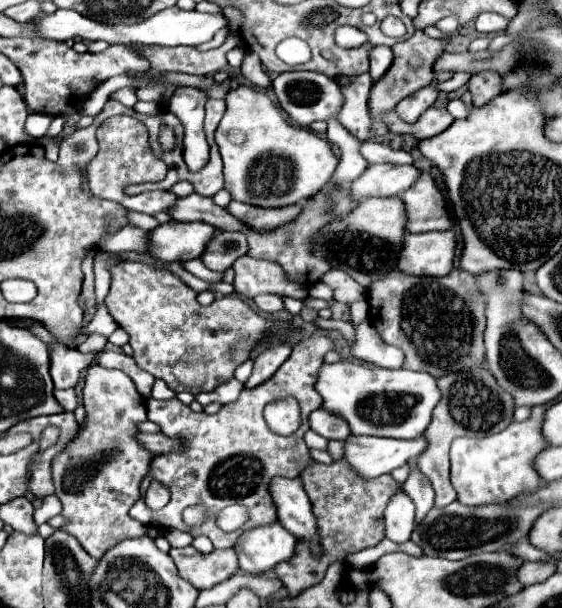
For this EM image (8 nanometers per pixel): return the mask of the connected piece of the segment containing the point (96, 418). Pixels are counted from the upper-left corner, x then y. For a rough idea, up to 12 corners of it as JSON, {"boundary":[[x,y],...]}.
{"boundary":[[93,364],[87,418],[53,462],[61,526],[89,556],[147,536],[131,520],[151,452],[145,398]]}

